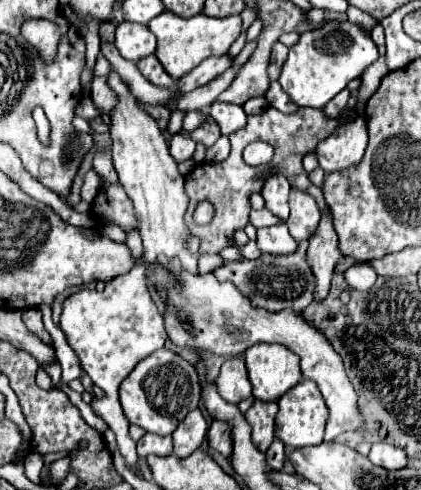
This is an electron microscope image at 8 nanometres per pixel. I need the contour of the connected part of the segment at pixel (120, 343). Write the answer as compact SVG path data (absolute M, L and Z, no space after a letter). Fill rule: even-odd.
M135 265L129 275L121 275L109 281L103 291L81 289L75 295L67 297L61 303L59 329L65 333L71 349L79 355L83 371L97 387L107 393L103 399L95 397L91 407L115 431L125 463L137 473L137 469L133 467L133 461L137 461L135 441L129 437L129 421L125 419L119 403L119 385L141 359L161 349L167 341L163 315L149 295L143 265Z

